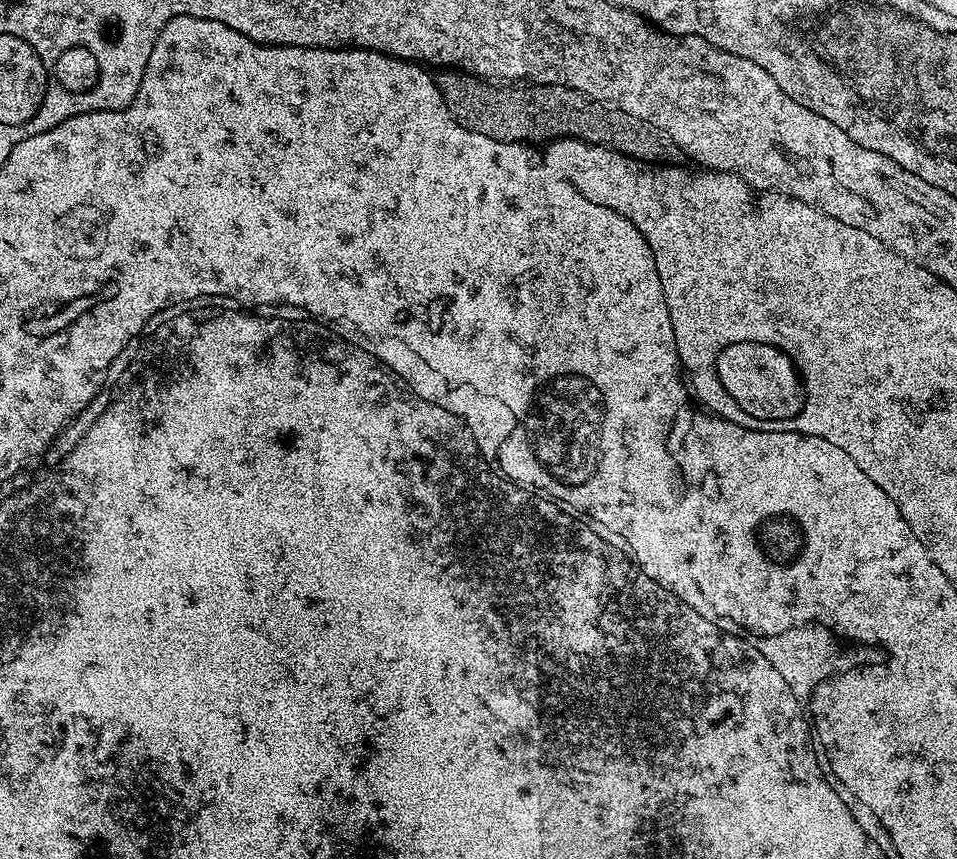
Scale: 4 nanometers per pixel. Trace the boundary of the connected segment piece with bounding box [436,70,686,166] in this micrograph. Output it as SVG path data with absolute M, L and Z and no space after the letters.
M444 70L436 76L436 84L440 88L446 106L452 116L466 130L474 134L486 134L486 138L507 140L509 142L536 142L532 140L555 141L557 138L574 138L587 144L606 146L623 156L640 160L644 164L685 163L686 157L681 148L669 138L658 126L650 126L650 122L642 122L642 118L634 118L634 114L626 114L626 110L616 108L612 104L603 104L600 100L592 100L586 94L561 84L533 84L531 82L489 82L487 79L474 76L463 70Z

